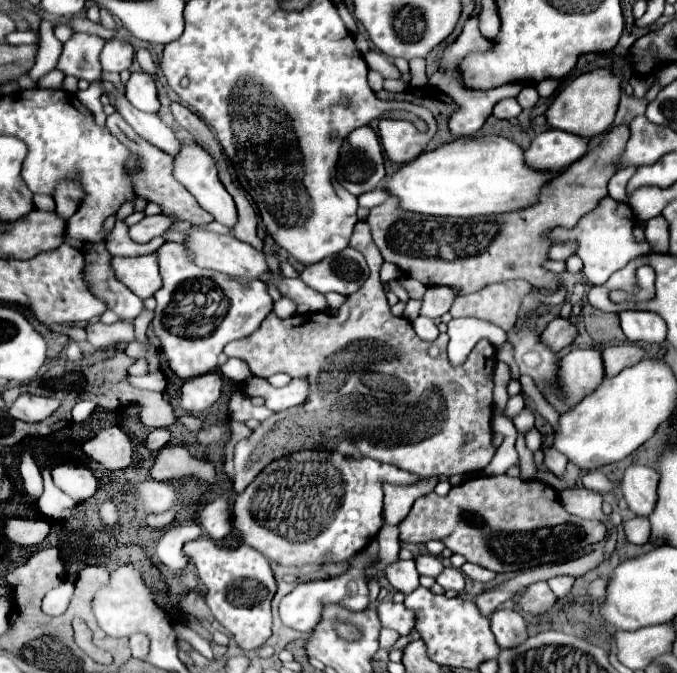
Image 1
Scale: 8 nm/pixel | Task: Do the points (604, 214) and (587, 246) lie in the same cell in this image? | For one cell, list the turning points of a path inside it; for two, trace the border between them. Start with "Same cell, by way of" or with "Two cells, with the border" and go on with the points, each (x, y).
Same cell, by way of (599, 231)

